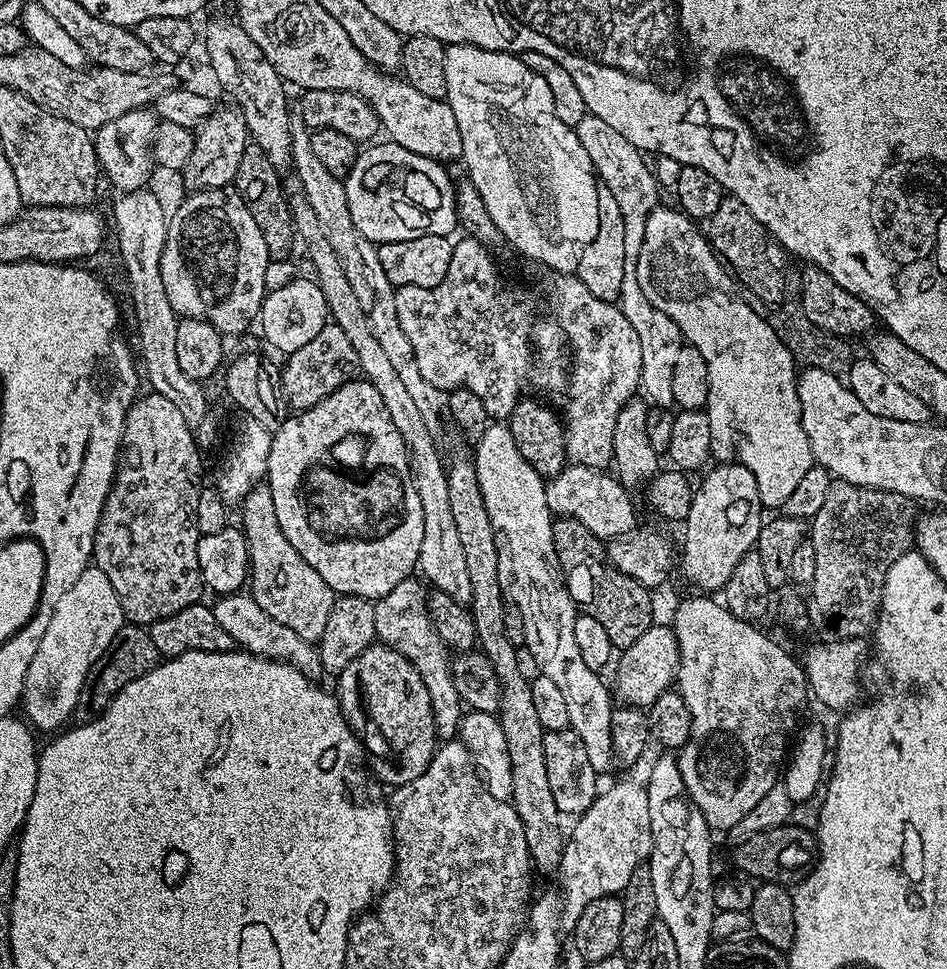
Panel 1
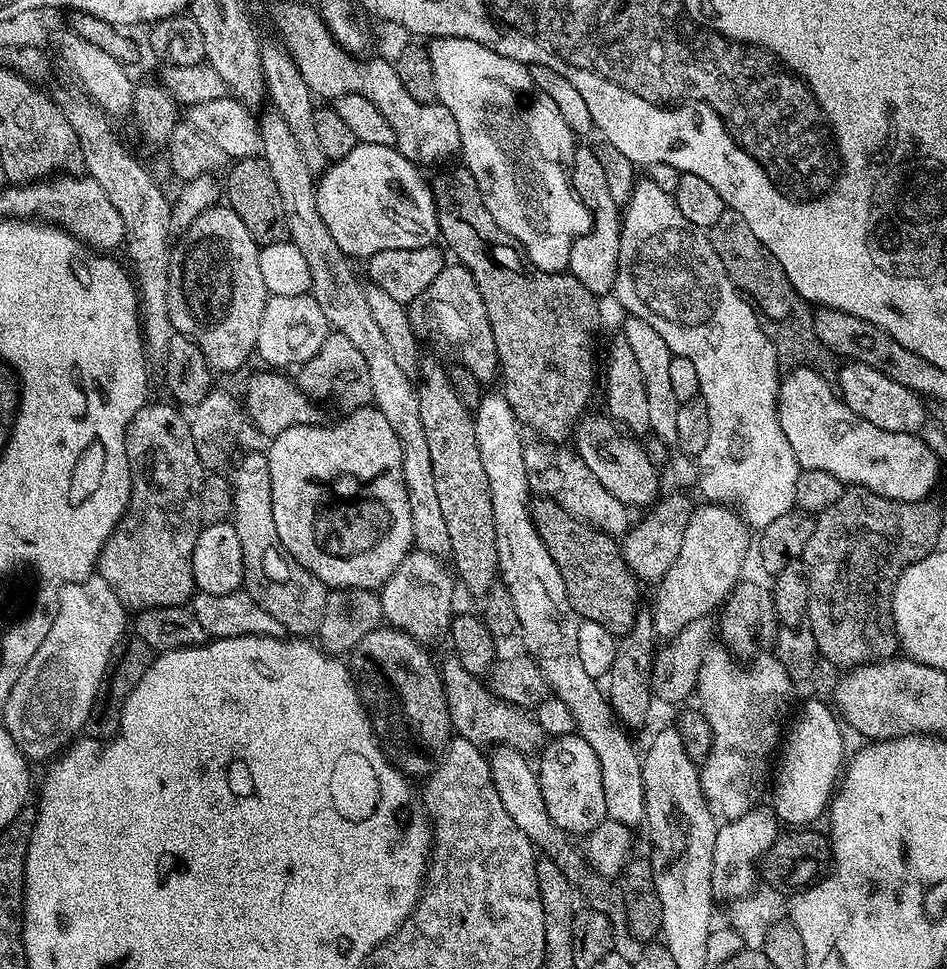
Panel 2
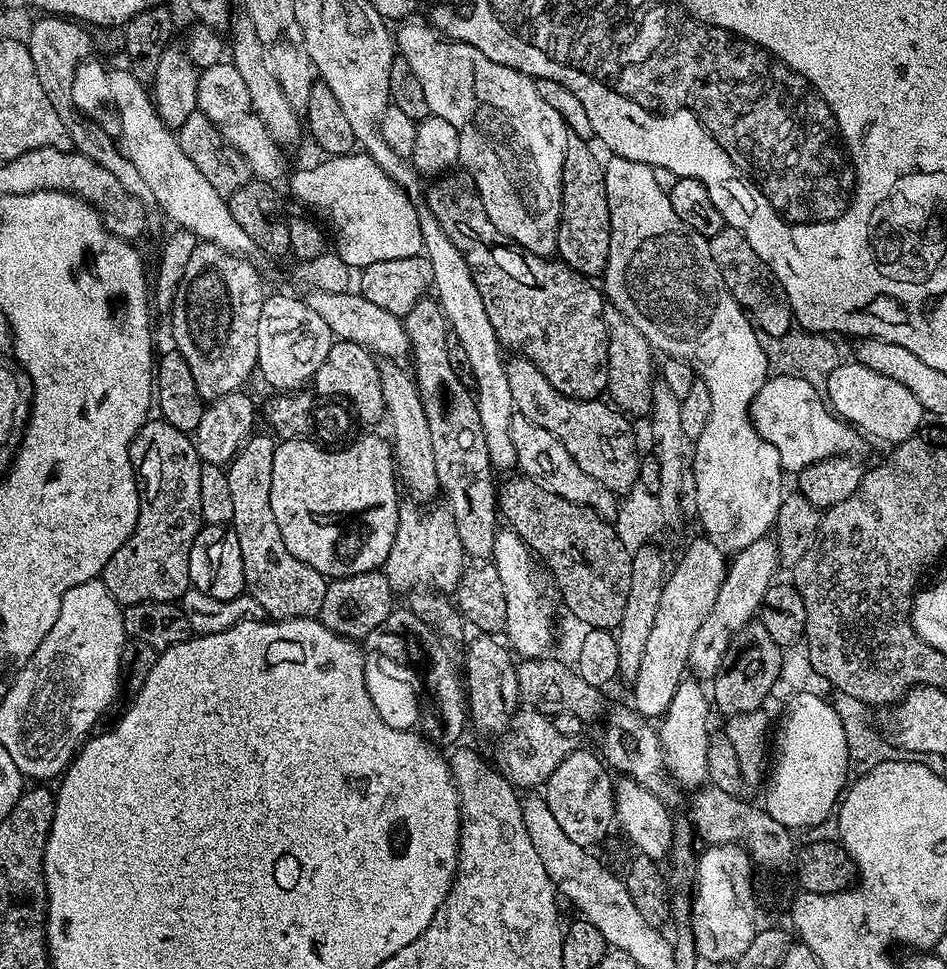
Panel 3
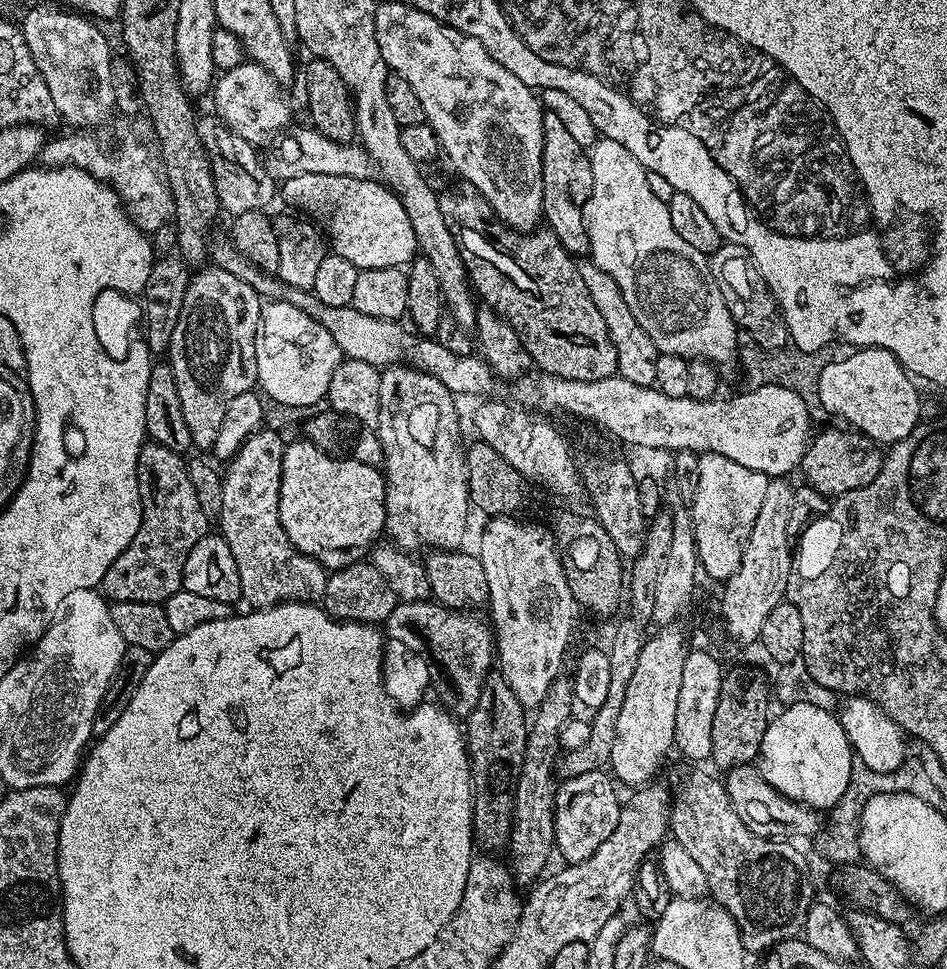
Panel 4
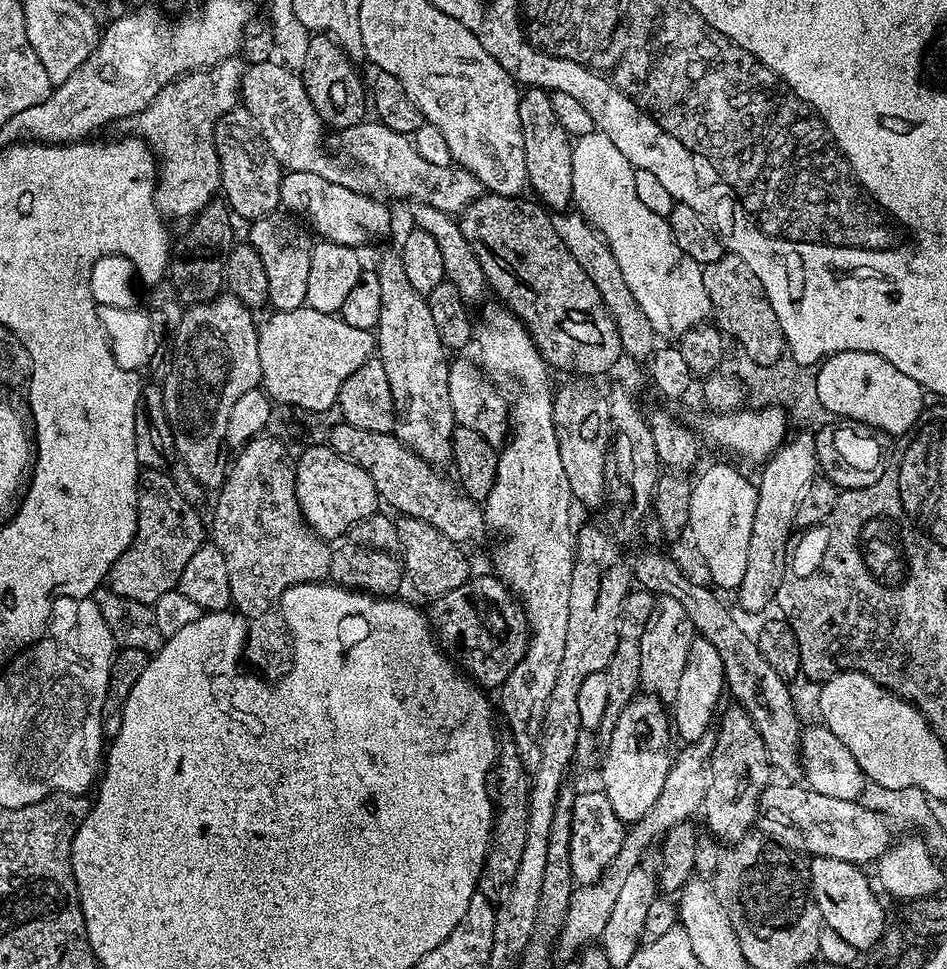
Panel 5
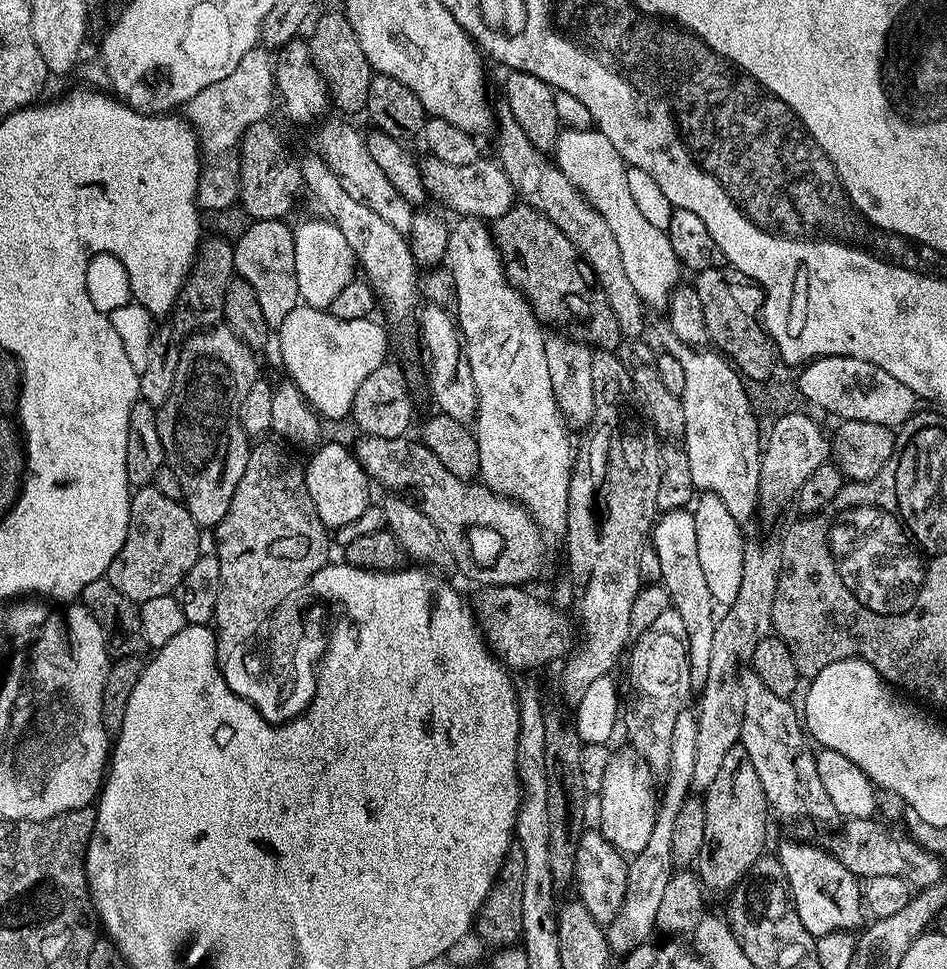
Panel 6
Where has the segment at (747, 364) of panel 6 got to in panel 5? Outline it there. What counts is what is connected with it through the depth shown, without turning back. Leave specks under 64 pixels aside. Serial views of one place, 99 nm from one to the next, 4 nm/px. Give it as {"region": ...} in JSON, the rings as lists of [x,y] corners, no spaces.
{"region":[[[731,254],[718,258],[718,262],[703,265],[703,269],[706,294],[710,296],[712,307],[711,319],[715,327],[719,328],[729,341],[733,342],[737,336],[740,336],[748,352],[763,366],[768,361],[776,359],[781,344],[780,329],[777,327],[778,319],[773,319],[768,305],[764,304],[763,296],[758,293],[758,286],[754,286],[751,281],[755,276],[754,270],[750,270],[750,266],[742,262],[742,258]]]}

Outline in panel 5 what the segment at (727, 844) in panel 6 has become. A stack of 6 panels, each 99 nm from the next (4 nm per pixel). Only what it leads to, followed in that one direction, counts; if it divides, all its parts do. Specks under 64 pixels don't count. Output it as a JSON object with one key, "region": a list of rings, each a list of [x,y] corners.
{"region":[[[739,706],[731,707],[725,710],[721,720],[719,717],[714,732],[716,741],[708,763],[708,785],[702,809],[702,817],[713,832],[709,833],[724,842],[738,841],[753,831],[760,795],[774,776],[762,738],[749,718],[748,711]]]}

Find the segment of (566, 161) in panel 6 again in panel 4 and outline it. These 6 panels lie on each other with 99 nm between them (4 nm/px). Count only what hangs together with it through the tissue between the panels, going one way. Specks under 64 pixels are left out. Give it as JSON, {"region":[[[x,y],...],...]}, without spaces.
{"region":[[[597,139],[596,145],[588,152],[588,161],[590,162],[590,174],[592,175],[592,189],[588,195],[588,201],[585,202],[584,220],[588,223],[588,244],[590,247],[590,259],[597,264],[606,274],[614,278],[621,290],[622,295],[626,298],[626,303],[630,306],[630,311],[637,318],[638,323],[646,330],[646,334],[654,342],[659,353],[678,354],[683,356],[685,360],[707,360],[717,366],[728,364],[731,360],[735,361],[738,356],[737,347],[737,327],[734,318],[728,309],[726,298],[722,298],[722,290],[718,286],[718,282],[712,273],[712,266],[709,257],[703,252],[694,250],[694,246],[690,246],[690,242],[686,242],[682,238],[682,234],[678,234],[678,230],[674,230],[674,222],[670,222],[670,210],[667,203],[662,198],[654,195],[654,190],[650,190],[650,182],[648,181],[649,171],[642,166],[642,162],[638,162],[638,158],[634,158],[634,154],[630,154],[630,150],[626,150],[626,146],[622,146],[622,142],[614,142],[613,140]]]}

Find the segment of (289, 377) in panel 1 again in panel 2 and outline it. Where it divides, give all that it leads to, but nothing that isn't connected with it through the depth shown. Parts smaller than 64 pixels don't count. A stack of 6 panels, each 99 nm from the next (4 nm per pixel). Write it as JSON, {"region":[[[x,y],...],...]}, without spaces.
{"region":[[[335,330],[329,331],[322,346],[318,346],[318,354],[314,354],[314,358],[299,365],[294,379],[296,385],[313,402],[333,400],[338,407],[344,408],[340,410],[362,408],[373,403],[370,390],[370,370],[366,367],[362,354],[350,343],[350,338],[346,338],[346,334]]]}

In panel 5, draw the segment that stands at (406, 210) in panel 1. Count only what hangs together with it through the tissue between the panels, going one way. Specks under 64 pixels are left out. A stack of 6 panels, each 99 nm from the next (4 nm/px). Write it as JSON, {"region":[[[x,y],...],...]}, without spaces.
{"region":[[[285,171],[280,177],[280,208],[285,213],[296,218],[308,215],[307,223],[317,237],[355,249],[375,236],[386,235],[392,224],[387,210],[378,201],[371,200],[362,193],[363,191],[335,184],[309,172]]]}

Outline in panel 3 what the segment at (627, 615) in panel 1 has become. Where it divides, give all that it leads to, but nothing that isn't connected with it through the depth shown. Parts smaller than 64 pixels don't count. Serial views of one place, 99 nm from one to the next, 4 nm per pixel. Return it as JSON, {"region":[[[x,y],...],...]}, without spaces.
{"region":[[[512,474],[508,481],[498,488],[498,512],[501,517],[508,519],[507,527],[511,531],[516,532],[524,539],[524,545],[528,547],[537,557],[538,555],[544,559],[546,567],[552,571],[552,576],[556,579],[556,584],[560,587],[560,596],[564,599],[564,604],[568,607],[568,612],[576,620],[581,620],[584,626],[588,628],[602,628],[605,630],[614,630],[622,622],[622,613],[626,607],[626,597],[630,591],[630,566],[632,565],[632,554],[628,553],[622,542],[618,540],[618,534],[615,532],[613,525],[609,521],[604,520],[594,510],[590,510],[581,504],[574,502],[566,502],[566,498],[558,498],[558,494],[550,494],[550,490],[542,490],[542,486],[538,486],[538,482],[531,480],[529,476],[523,474]]]}

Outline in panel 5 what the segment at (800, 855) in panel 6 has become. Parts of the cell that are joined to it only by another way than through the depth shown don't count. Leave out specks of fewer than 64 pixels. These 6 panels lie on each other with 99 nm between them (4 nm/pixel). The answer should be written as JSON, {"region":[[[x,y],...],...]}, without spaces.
{"region":[[[817,856],[809,864],[812,865],[807,865],[806,868],[808,887],[823,927],[834,930],[838,938],[846,938],[846,942],[850,942],[854,949],[875,949],[886,925],[884,908],[880,905],[879,898],[872,893],[873,881],[868,881],[857,865],[838,862],[838,858]]]}

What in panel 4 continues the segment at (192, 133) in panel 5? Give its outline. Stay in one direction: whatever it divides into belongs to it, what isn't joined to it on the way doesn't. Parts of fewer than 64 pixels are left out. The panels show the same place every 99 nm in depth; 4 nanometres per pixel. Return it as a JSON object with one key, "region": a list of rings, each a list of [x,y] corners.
{"region":[[[128,124],[117,130],[113,144],[103,144],[94,135],[88,130],[68,130],[65,136],[47,139],[39,154],[39,163],[50,168],[86,170],[95,180],[114,189],[128,217],[146,234],[158,231],[167,220],[169,223],[174,216],[172,189],[158,167],[153,145],[148,145],[143,134]]]}

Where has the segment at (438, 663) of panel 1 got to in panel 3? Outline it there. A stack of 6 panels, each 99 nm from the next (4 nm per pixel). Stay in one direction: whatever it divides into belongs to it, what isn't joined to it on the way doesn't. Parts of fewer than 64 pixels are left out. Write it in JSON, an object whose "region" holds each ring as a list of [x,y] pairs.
{"region":[[[420,506],[412,507],[416,508],[400,508],[394,542],[382,569],[385,578],[396,594],[413,590],[454,590],[466,569],[462,538],[458,538],[458,530],[454,530],[454,518],[444,506],[429,512],[423,512]]]}

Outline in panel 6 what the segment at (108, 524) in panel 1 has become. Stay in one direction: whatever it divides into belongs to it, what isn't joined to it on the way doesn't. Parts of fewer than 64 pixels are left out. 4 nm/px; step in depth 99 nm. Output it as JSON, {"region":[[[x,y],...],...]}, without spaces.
{"region":[[[153,486],[135,489],[126,542],[122,542],[122,550],[118,550],[114,562],[110,562],[106,578],[118,594],[135,600],[137,605],[145,604],[150,598],[173,595],[182,578],[186,578],[186,570],[202,554],[200,535],[200,525],[190,518],[181,501],[168,498]]]}

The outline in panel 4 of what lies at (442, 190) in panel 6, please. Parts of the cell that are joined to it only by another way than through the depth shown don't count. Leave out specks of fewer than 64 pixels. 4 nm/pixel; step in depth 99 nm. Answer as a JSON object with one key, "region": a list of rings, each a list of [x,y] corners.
{"region":[[[311,126],[295,128],[293,127],[287,134],[281,135],[275,141],[276,149],[266,156],[266,167],[273,180],[283,182],[290,178],[298,178],[298,174],[334,174],[359,180],[367,180],[373,175],[372,160],[366,149],[359,143],[334,142]]]}

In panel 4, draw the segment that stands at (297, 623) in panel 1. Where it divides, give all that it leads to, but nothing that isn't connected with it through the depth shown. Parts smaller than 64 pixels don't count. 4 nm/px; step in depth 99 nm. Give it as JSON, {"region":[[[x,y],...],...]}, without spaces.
{"region":[[[269,426],[261,427],[260,431],[250,434],[246,442],[236,451],[235,456],[227,461],[223,469],[222,506],[218,517],[219,535],[230,546],[230,554],[234,554],[234,562],[238,565],[238,582],[241,597],[249,600],[253,609],[272,608],[276,604],[295,602],[298,604],[316,604],[323,601],[326,594],[326,582],[329,573],[323,564],[314,558],[302,554],[290,542],[286,530],[278,514],[280,501],[280,482],[282,480],[282,454],[284,453],[285,437],[282,438]]]}

